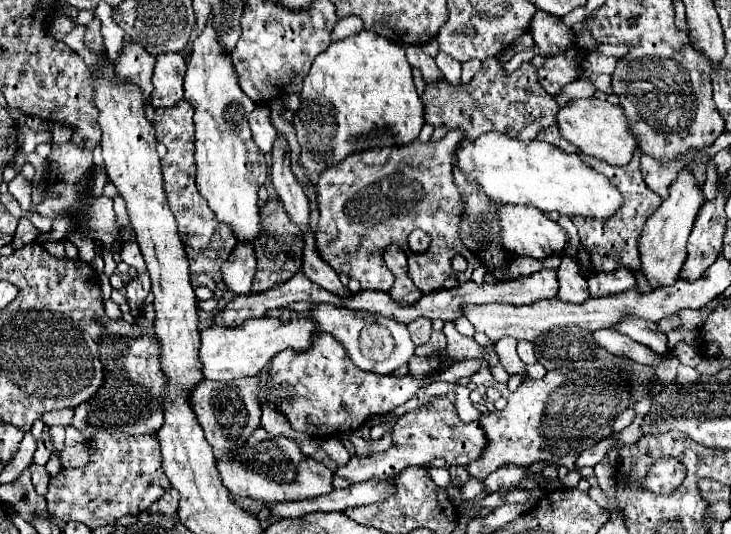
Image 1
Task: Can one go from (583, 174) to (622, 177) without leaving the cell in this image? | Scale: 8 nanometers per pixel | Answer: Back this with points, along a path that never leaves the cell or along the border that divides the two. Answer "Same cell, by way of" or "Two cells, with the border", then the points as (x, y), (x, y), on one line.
Two cells, with the border (579, 153), (583, 161), (589, 163), (600, 174), (607, 176), (618, 187), (623, 196), (621, 209), (611, 218), (595, 219), (585, 217)

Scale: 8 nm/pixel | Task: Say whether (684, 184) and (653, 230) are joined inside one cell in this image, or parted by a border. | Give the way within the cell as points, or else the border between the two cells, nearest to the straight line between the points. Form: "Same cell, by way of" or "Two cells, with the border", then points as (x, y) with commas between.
Same cell, by way of (684, 203), (671, 211), (657, 222)

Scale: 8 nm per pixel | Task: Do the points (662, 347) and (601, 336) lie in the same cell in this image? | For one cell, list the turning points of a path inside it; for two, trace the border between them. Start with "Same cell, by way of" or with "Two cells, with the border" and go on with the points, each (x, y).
Two cells, with the border (614, 327), (618, 332), (632, 338), (634, 342), (647, 346), (650, 350), (663, 357)

